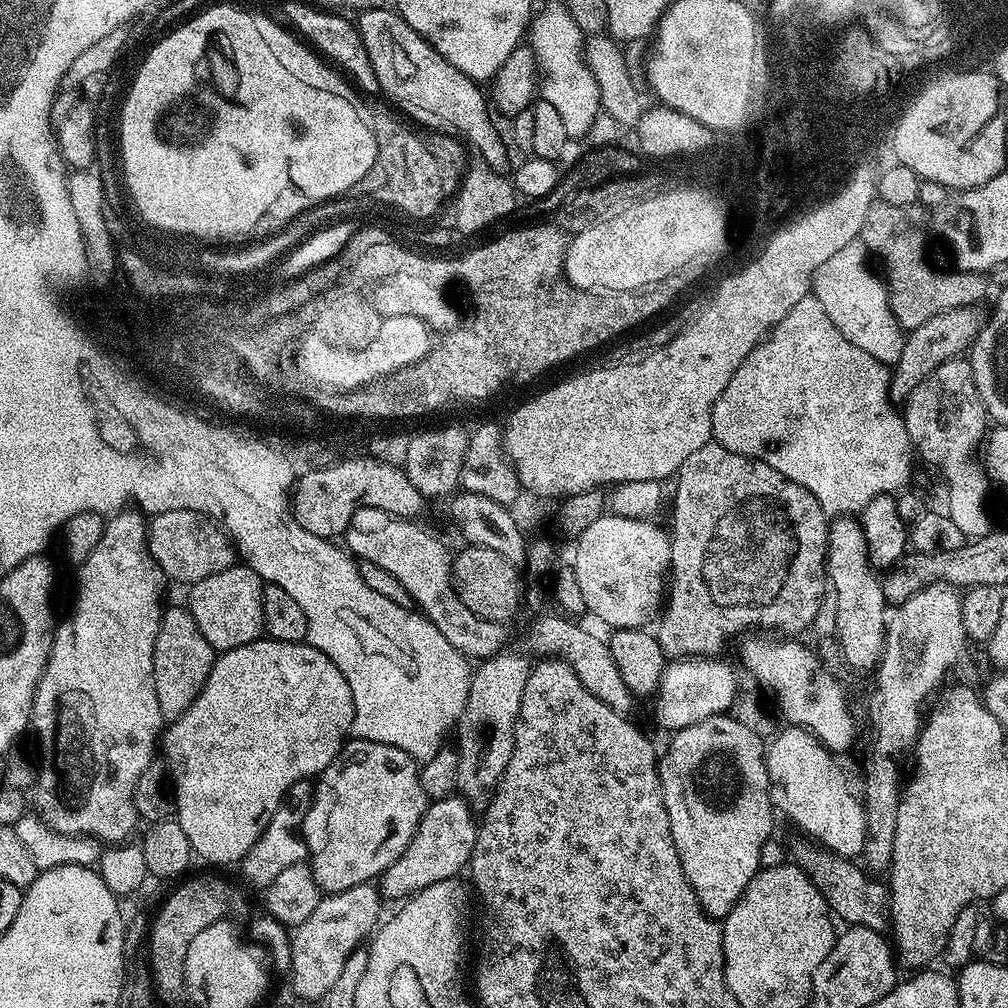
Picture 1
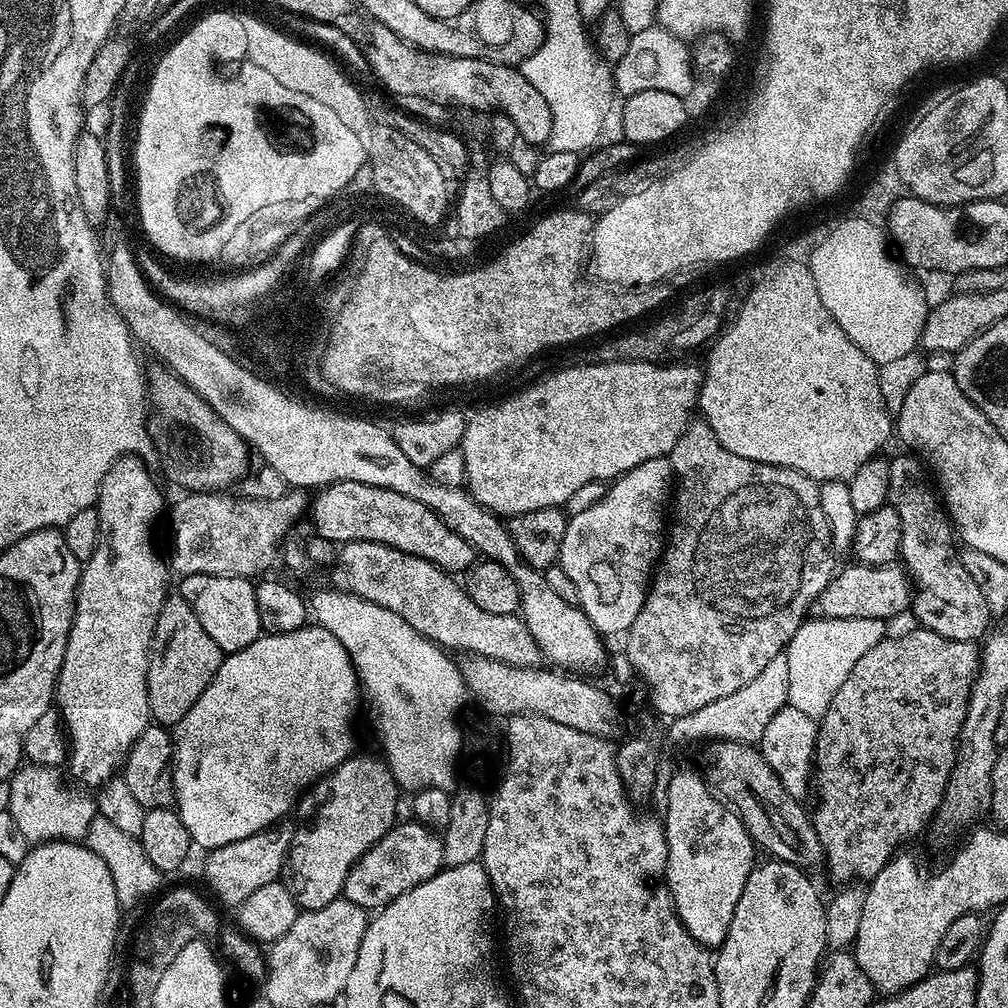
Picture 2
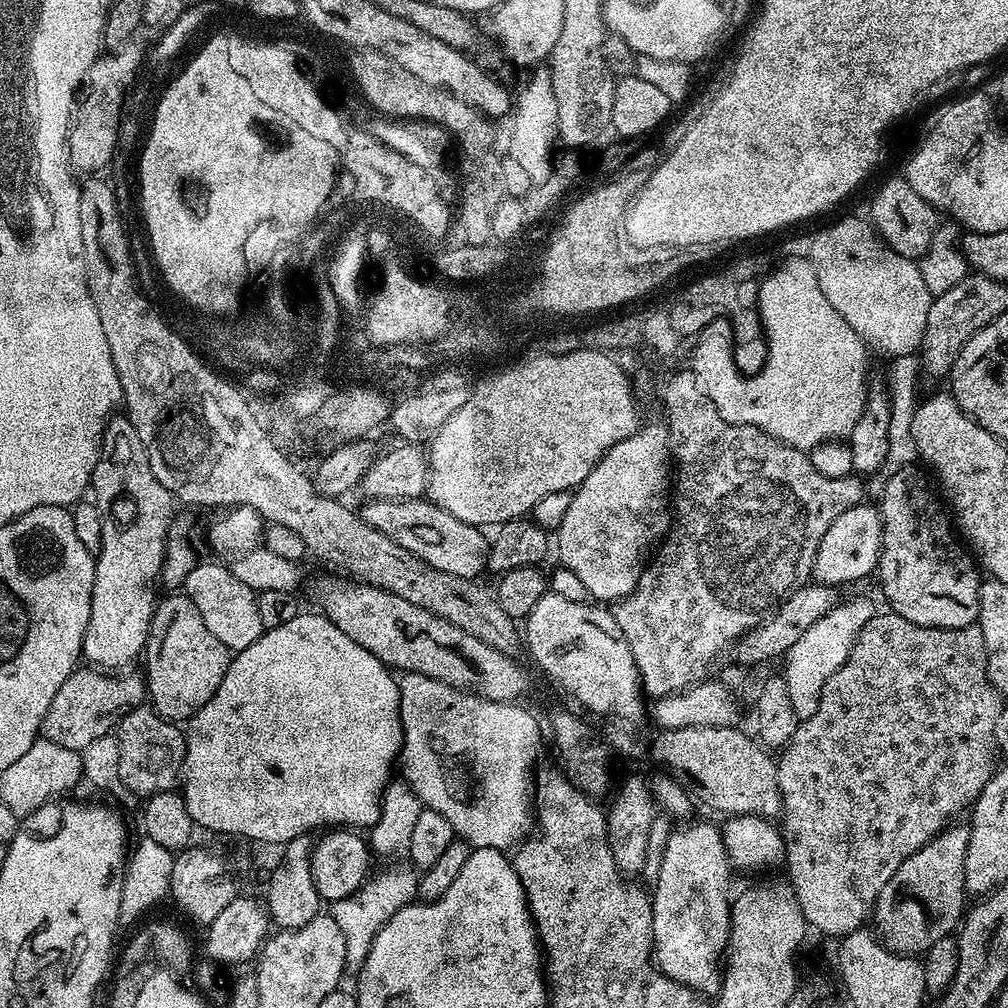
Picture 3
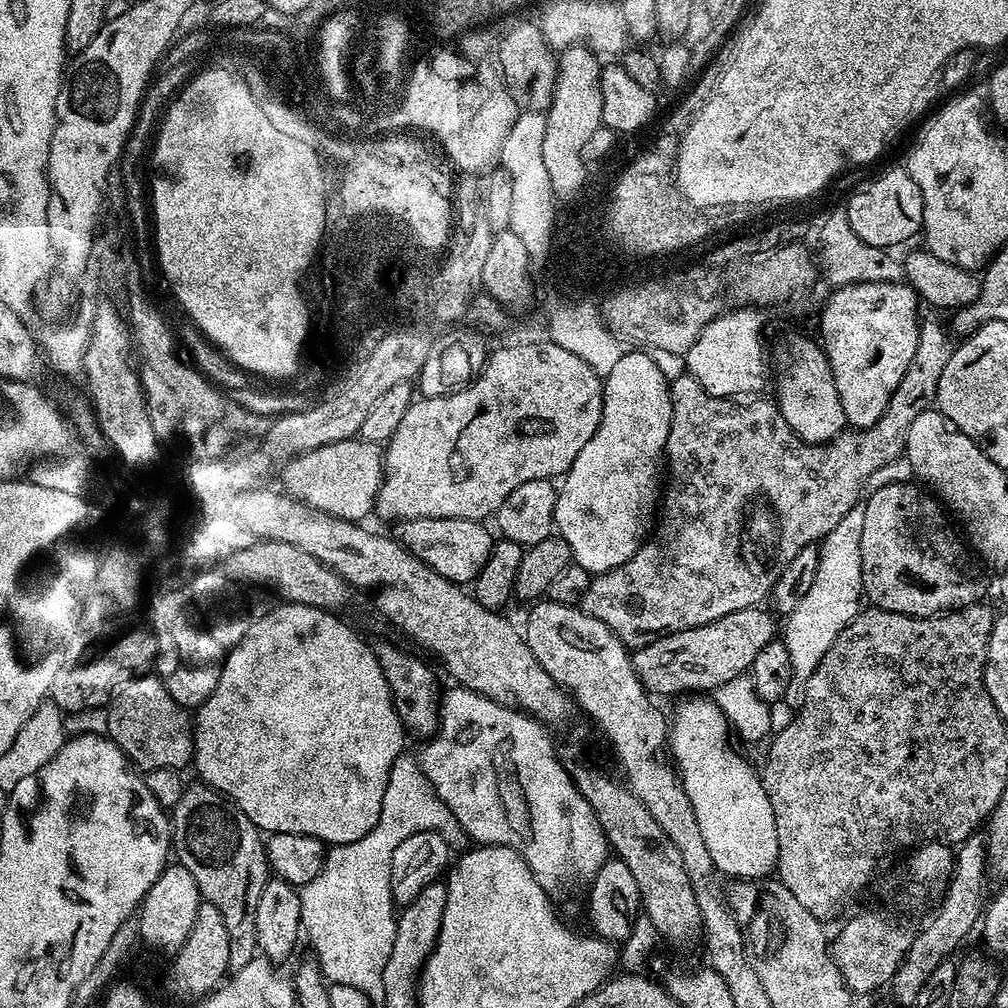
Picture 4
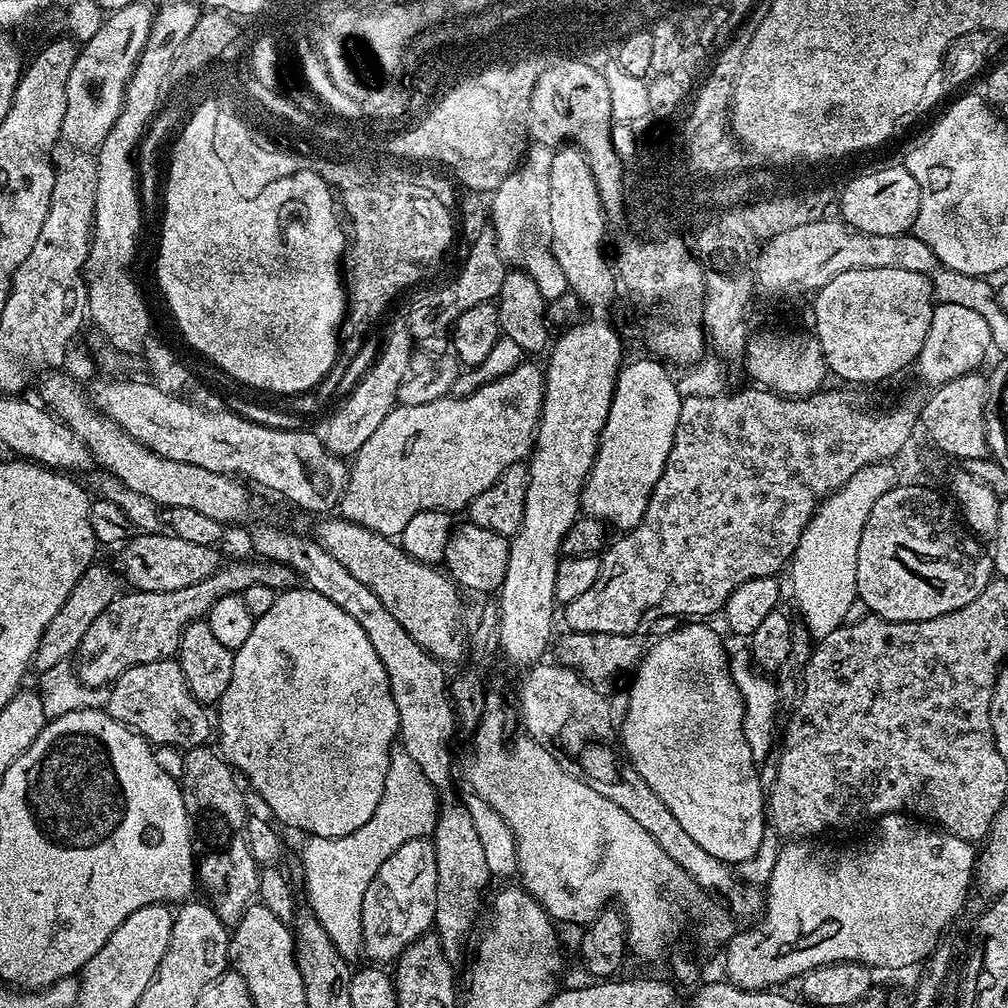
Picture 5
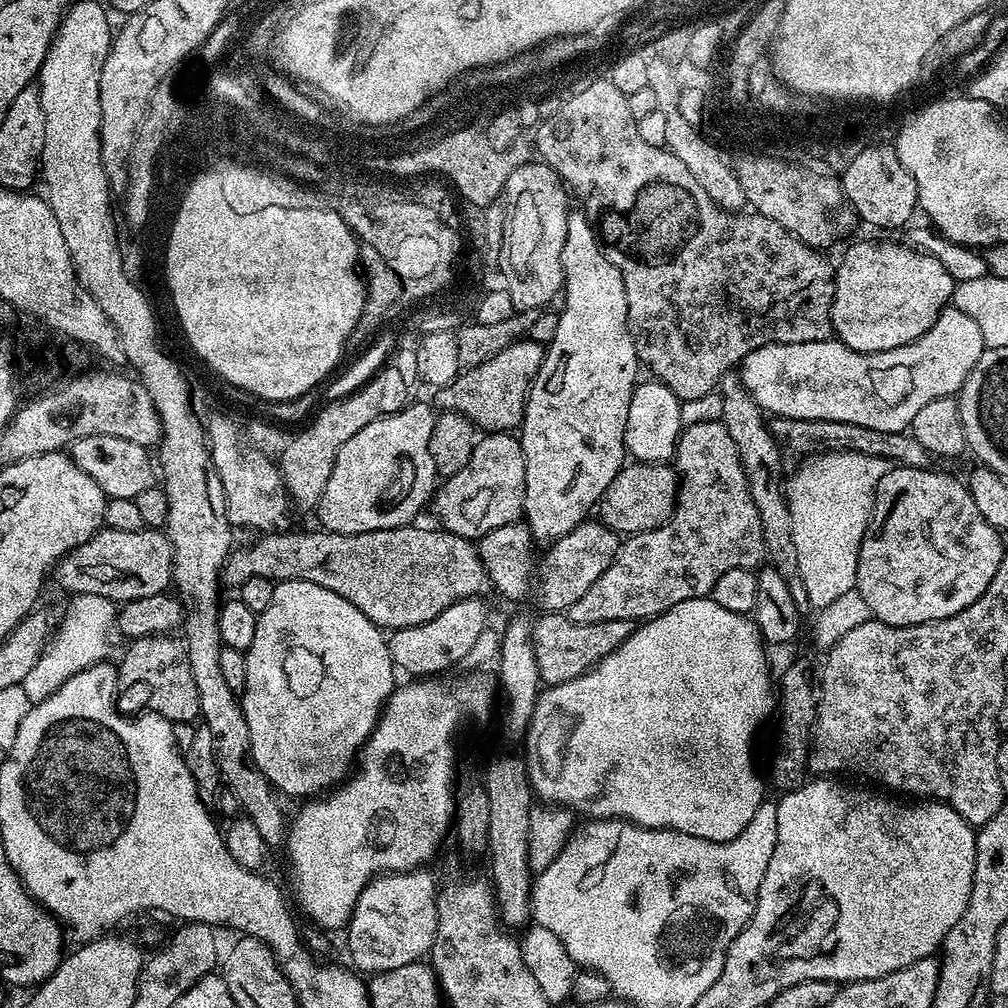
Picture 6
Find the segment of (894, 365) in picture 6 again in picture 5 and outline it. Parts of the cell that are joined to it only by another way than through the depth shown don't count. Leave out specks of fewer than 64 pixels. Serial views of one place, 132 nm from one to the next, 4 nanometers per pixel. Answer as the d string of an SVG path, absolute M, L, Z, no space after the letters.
M937 303L932 309L930 331L916 357L914 370L929 387L940 387L954 378L977 371L992 348L989 323L968 306Z

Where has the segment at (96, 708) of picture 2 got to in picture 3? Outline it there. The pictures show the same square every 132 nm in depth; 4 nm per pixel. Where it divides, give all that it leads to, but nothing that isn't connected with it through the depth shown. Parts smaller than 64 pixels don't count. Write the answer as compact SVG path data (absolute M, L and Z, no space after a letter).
M113 415L111 419L109 419L108 425L104 428L104 434L100 437L100 457L92 471L90 492L94 497L94 502L98 506L98 510L102 514L102 546L100 547L100 551L95 553L96 573L94 574L94 590L92 591L92 601L90 602L90 622L86 626L82 656L89 665L95 666L97 669L124 670L127 669L124 667L126 667L139 652L141 655L141 653L145 651L148 642L150 622L152 621L152 615L158 603L156 588L152 583L157 583L158 577L161 575L161 569L165 563L165 545L168 542L170 533L170 525L168 526L168 523L172 520L172 504L174 505L172 492L166 490L166 486L162 486L162 482L158 482L158 478L154 478L154 470L150 470L150 458L146 454L146 446L142 446L142 438L138 438L138 430L134 430L134 426L128 421L127 415Z

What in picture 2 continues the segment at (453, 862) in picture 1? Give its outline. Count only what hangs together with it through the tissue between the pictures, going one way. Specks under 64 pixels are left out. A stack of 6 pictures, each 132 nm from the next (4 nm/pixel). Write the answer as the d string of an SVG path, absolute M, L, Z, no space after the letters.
M409 821L394 824L370 851L352 865L344 883L343 899L365 910L379 910L443 869L443 839L421 822Z

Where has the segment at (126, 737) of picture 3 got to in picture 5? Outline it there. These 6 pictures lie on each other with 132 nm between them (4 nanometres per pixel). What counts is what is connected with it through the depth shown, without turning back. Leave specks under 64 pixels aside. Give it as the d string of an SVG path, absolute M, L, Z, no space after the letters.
M175 659L130 666L112 681L110 691L106 696L106 711L153 746L198 748L207 745L208 735L211 732L213 735L214 720L208 717L209 709L196 700Z

